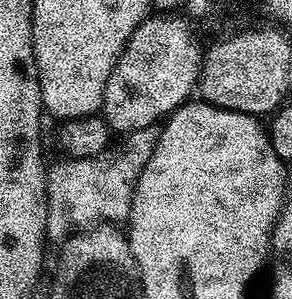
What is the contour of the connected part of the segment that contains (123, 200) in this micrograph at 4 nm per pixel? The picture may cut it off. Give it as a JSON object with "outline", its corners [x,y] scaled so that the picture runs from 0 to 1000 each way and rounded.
{"outline":[[[534,425],[462,435],[425,445],[404,482],[397,472],[322,522],[250,522],[236,535],[195,535],[185,548],[178,538],[154,579],[158,793],[171,806],[223,809],[267,769],[349,753],[401,756],[438,739],[476,582],[490,582],[490,555],[503,555],[503,528],[517,528],[531,502],[541,452]]]}

